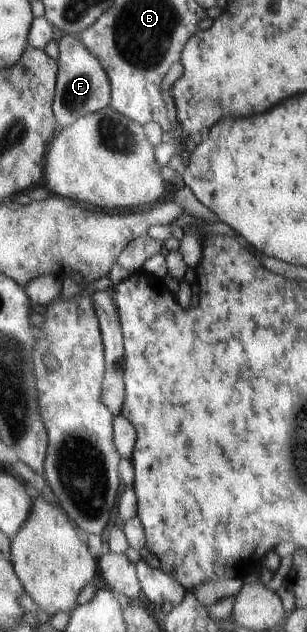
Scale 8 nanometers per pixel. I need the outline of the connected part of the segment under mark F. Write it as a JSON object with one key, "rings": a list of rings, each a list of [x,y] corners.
{"rings":[[[61,35],[59,38],[61,56],[58,64],[61,71],[58,92],[54,103],[56,116],[63,126],[73,126],[92,113],[112,107],[114,86],[102,62],[86,48],[80,36]]]}

